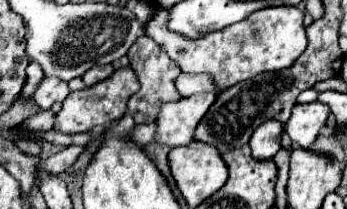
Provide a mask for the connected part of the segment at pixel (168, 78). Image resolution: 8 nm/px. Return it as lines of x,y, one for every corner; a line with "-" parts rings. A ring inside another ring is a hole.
143,35
135,41
135,45
129,49
127,53
129,57
129,63
131,63
131,69
135,71
139,83
141,83
141,89
139,93
135,93
131,99
129,99
129,113
133,115
135,123
153,123
157,119
157,113
161,109
161,103
167,103
167,101
177,101
179,99
179,93
175,89
175,83
173,79
181,73
179,67
167,57
167,53
161,51
161,47
149,37
149,35

